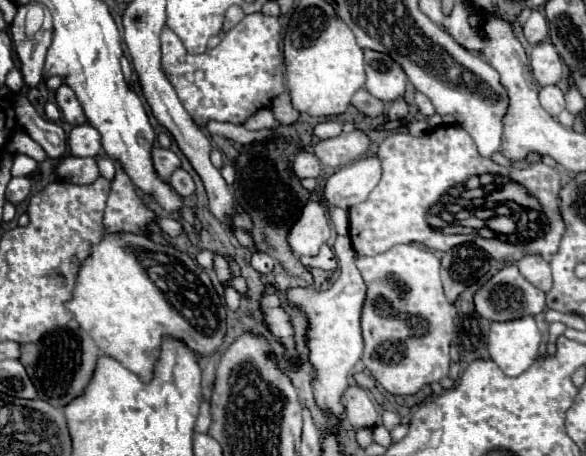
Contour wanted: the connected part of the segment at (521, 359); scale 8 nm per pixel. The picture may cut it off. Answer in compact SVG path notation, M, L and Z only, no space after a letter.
M532 316L510 320L506 324L494 322L488 336L488 352L496 366L506 376L520 376L538 358L542 334Z

